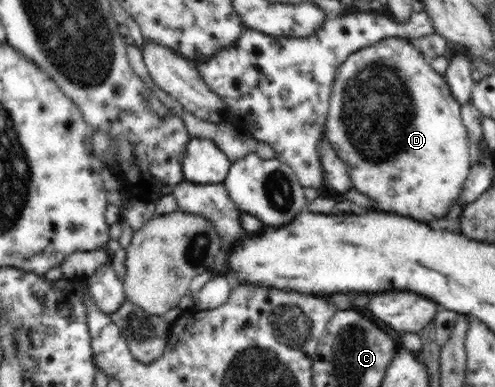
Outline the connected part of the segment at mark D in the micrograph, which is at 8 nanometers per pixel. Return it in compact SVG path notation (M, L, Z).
M389 37L366 46L349 55L340 65L329 97L324 135L338 157L346 163L350 179L360 193L373 199L380 211L406 213L419 222L446 219L450 208L459 199L474 163L461 105L449 90L447 81L430 66L429 58L418 47L399 37Z

